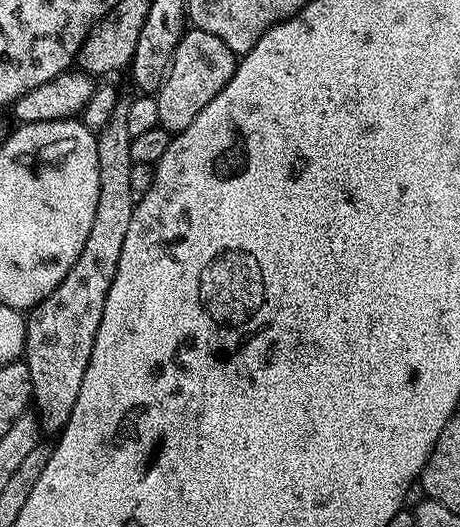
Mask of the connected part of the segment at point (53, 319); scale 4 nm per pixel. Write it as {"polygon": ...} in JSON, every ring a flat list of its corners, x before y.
{"polygon":[[116,110,105,127,97,133,97,170,99,193,97,214,93,214,93,227,77,262,65,274,63,281,30,309,27,321,27,346,25,363,33,378,33,400,41,407,41,424,52,434,58,433,67,424,69,414,77,402,89,358,93,354,93,342,101,326,101,314,105,314,105,298,109,298,109,286,117,274,117,262,121,262,121,246,125,246,125,233,135,213,137,197,129,190,129,146,131,135,125,126,123,112]]}

